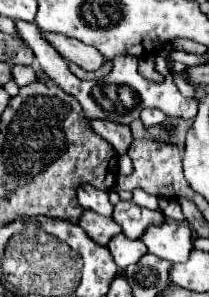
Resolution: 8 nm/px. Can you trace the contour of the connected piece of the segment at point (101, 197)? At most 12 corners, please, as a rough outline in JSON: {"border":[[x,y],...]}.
{"border":[[88,184],[78,190],[82,208],[112,216],[108,192]]}

